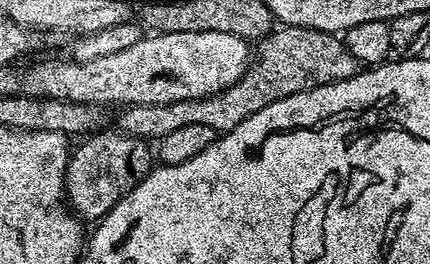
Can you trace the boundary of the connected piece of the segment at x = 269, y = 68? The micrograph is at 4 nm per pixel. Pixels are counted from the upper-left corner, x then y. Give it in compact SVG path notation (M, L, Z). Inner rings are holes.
M281 26L269 31L259 40L257 47L260 48L257 51L255 48L254 58L242 77L225 91L208 95L205 99L177 103L133 103L121 110L124 112L120 115L119 130L125 135L149 141L159 141L191 124L206 125L217 133L233 131L242 125L242 121L246 121L246 117L258 113L258 109L266 109L266 105L274 105L274 101L282 101L322 85L346 81L362 70L354 53L346 49L343 38L330 31Z

